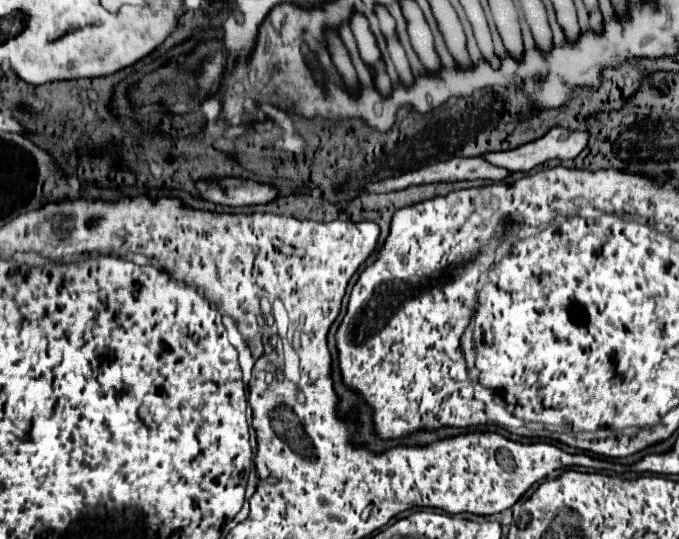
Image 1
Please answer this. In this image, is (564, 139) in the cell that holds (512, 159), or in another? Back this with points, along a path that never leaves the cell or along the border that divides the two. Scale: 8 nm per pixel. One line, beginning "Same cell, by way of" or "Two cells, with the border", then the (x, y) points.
Same cell, by way of (540, 153)

